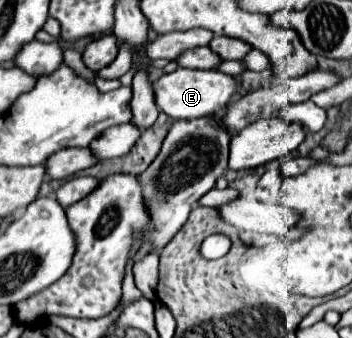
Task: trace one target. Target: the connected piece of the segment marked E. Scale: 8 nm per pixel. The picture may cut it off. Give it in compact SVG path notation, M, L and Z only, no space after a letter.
M179 68L171 74L161 76L153 84L153 88L155 88L155 102L159 110L163 110L167 116L175 120L213 116L221 112L241 90L237 84L237 76L219 70L187 70L187 68Z

